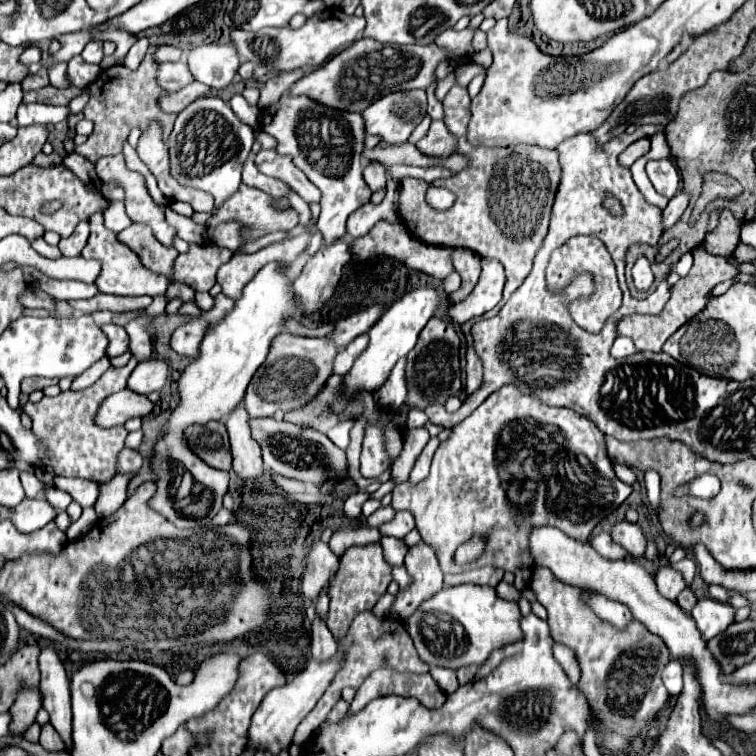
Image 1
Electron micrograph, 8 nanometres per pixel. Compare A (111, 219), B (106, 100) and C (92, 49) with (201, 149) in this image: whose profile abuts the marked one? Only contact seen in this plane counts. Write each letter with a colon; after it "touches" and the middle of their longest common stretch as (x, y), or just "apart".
A: apart
B: touches (172, 127)
C: apart

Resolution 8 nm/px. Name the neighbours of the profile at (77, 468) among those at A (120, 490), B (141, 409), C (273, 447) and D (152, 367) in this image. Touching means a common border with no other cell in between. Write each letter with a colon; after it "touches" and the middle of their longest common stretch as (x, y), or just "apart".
A: touches (108, 480)
B: touches (98, 409)
C: apart
D: touches (130, 374)

